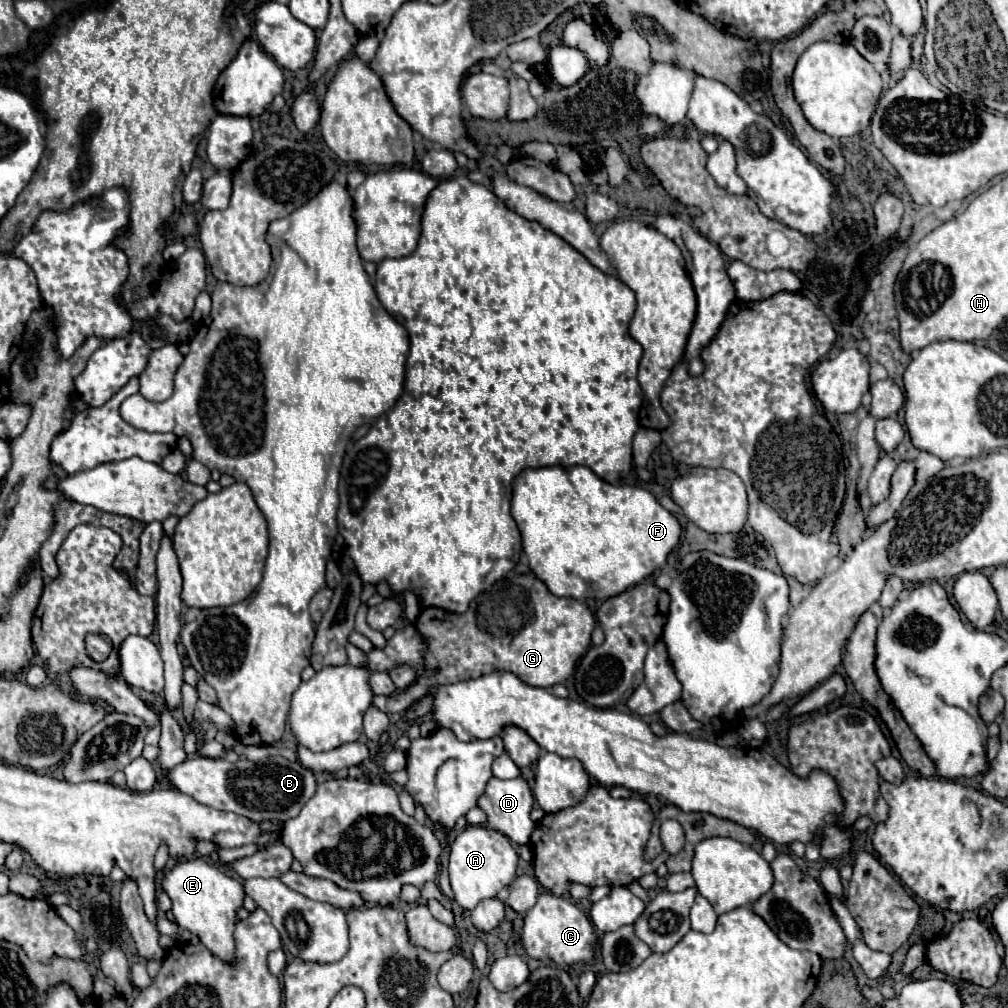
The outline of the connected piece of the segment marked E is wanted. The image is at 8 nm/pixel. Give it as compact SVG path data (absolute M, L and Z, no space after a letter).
M190 858L184 862L176 862L162 876L162 890L172 900L174 920L180 928L196 934L206 948L210 948L216 956L230 960L234 956L234 928L236 928L236 910L242 908L244 888L242 884L220 870L220 866L208 862L206 858Z

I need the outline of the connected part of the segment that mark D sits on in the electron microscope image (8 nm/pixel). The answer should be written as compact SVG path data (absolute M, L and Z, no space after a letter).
M492 776L486 784L484 794L478 798L478 806L486 812L488 816L488 824L502 832L504 836L508 836L512 842L516 844L530 844L530 834L534 830L534 822L530 820L530 810L532 810L534 798L532 798L532 790L528 786L528 782L518 776L512 780L500 780L496 776Z

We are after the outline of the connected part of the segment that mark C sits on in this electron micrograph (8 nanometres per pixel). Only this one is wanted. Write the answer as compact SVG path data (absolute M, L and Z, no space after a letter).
M542 894L532 910L528 910L524 918L524 930L522 930L522 944L526 952L536 960L550 960L554 964L590 964L594 958L594 946L596 946L596 934L588 920L588 916L578 910L570 900L554 896L554 894Z

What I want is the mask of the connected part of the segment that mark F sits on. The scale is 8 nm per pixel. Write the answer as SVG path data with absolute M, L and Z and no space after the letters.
M544 466L544 468L526 468L526 470L522 470L512 480L510 512L512 512L512 518L518 524L520 534L522 534L522 552L528 556L530 570L536 574L538 580L542 580L546 584L548 592L558 596L558 598L562 598L562 596L568 596L568 598L590 598L590 590L594 590L596 598L602 598L602 600L610 598L610 596L618 596L618 592L624 592L626 588L630 588L634 584L640 584L642 580L650 578L654 574L654 570L660 568L666 562L666 556L678 544L680 532L682 532L678 520L648 490L642 490L638 486L626 486L626 484L622 484L622 486L608 484L606 480L598 478L588 466L570 466L570 468L564 468L564 466Z

